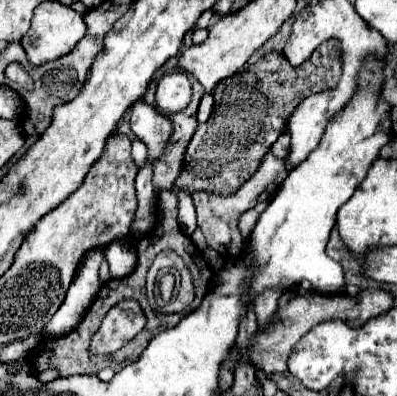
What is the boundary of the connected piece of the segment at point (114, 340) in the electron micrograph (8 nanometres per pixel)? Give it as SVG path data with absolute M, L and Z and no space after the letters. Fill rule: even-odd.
M121 301L105 315L99 331L93 335L89 351L95 355L109 355L129 343L145 329L145 315L137 301Z

